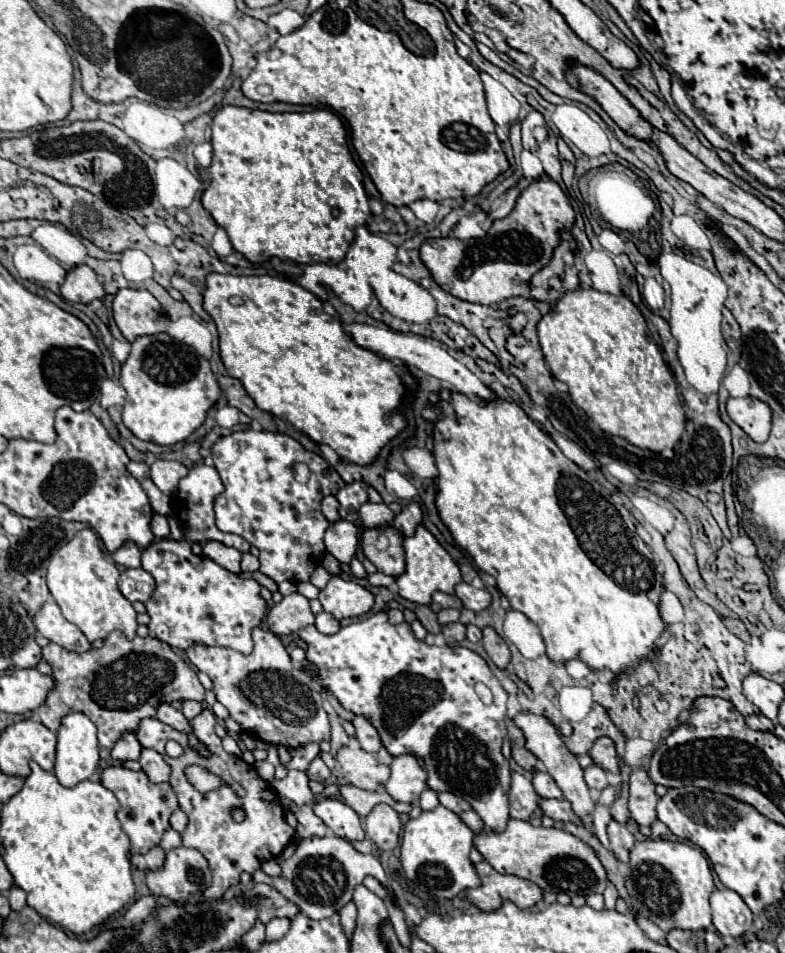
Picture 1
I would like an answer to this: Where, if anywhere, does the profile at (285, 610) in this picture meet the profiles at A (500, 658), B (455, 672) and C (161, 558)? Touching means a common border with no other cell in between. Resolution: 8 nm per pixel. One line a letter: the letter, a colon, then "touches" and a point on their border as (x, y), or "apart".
A: apart
B: touches (304, 626)
C: touches (265, 616)

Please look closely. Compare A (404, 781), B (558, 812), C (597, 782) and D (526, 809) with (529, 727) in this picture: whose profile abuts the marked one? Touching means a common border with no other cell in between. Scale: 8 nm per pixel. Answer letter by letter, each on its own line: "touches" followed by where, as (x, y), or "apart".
A: apart
B: touches (572, 809)
C: touches (584, 779)
D: apart

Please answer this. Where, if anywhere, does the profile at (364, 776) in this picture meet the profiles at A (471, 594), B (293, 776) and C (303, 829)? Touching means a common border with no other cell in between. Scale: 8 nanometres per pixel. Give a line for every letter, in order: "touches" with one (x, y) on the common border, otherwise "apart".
A: apart
B: apart
C: apart

